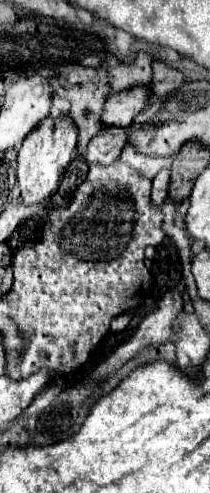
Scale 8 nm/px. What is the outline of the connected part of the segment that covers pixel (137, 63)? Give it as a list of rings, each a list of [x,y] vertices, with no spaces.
[[[137,53],[131,63],[123,63],[117,61],[115,57],[109,57],[107,65],[113,91],[121,91],[125,87],[135,87],[135,85],[149,85],[153,75],[151,63],[153,57],[149,53]]]

